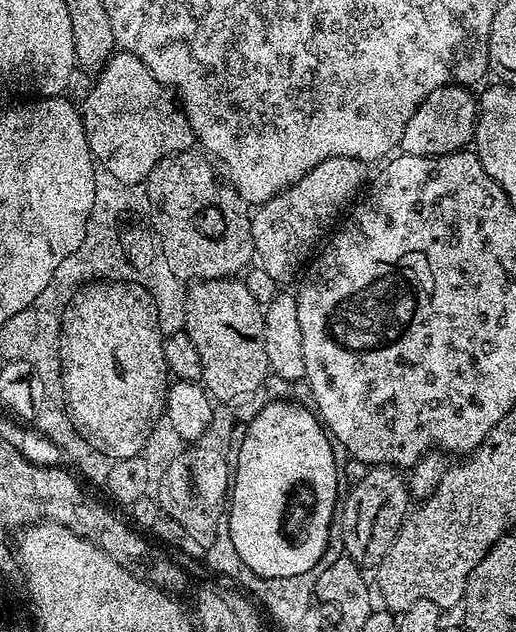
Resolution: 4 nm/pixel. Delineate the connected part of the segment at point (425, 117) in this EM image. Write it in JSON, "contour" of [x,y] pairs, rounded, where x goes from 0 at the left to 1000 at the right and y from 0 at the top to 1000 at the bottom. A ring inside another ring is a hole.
{"contour":[[[857,136],[831,152],[793,184],[793,196],[785,196],[785,209],[773,223],[773,237],[800,247],[845,250],[857,244],[880,244],[895,237],[921,217],[921,190],[924,185],[922,150],[903,136]]]}

